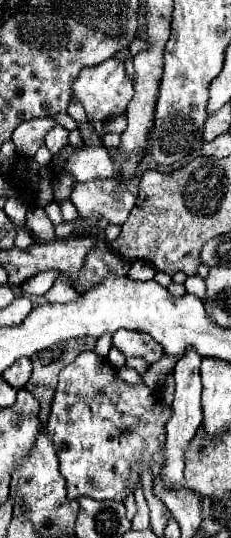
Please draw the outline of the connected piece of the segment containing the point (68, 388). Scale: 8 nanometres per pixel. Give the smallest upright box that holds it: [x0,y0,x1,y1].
[45,351,171,501]

